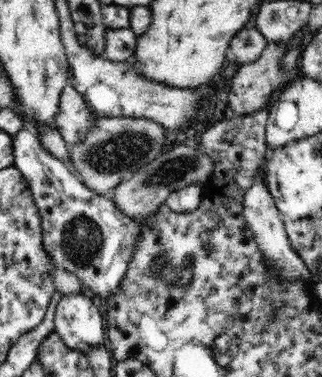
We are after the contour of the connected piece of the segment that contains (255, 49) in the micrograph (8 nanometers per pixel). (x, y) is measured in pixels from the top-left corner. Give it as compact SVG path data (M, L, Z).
M241 29L231 40L226 57L233 63L242 62L241 66L252 63L259 59L262 51L270 42L259 30Z

